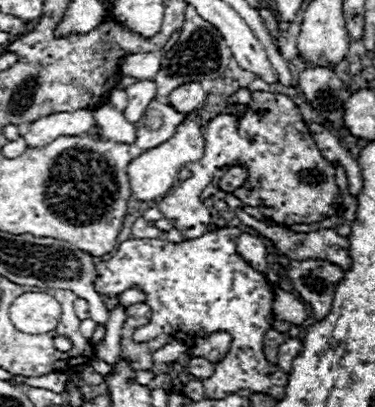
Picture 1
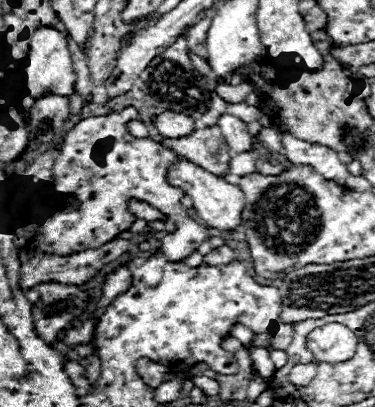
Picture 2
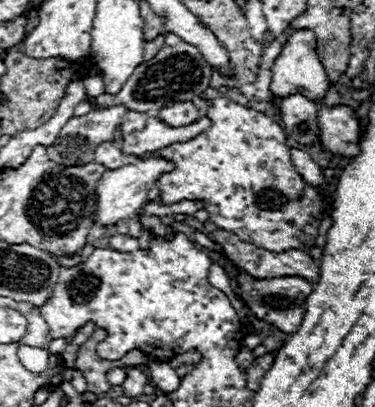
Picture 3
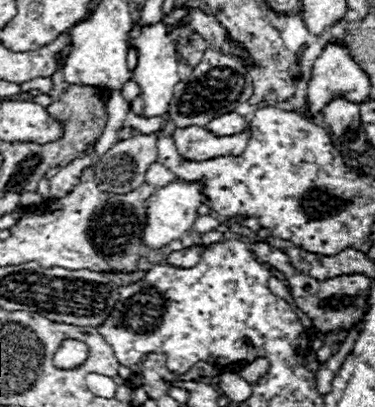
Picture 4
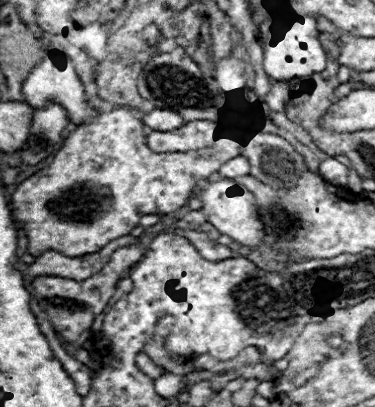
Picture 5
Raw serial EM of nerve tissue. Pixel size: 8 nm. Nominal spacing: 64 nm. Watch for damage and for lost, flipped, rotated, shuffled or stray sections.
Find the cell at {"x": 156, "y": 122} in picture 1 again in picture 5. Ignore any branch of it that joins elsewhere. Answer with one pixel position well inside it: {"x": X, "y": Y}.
{"x": 193, "y": 136}

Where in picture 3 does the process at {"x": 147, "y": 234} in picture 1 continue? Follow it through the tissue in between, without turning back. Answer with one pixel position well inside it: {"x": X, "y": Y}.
{"x": 122, "y": 243}

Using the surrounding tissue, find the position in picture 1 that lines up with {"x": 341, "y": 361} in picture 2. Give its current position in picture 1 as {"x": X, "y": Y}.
{"x": 24, "y": 330}

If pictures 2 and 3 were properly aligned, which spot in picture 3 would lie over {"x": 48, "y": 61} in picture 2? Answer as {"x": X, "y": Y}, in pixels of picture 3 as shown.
{"x": 302, "y": 58}

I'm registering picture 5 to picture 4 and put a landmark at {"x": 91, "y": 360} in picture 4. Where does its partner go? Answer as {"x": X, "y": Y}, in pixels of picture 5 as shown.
{"x": 313, "y": 350}

